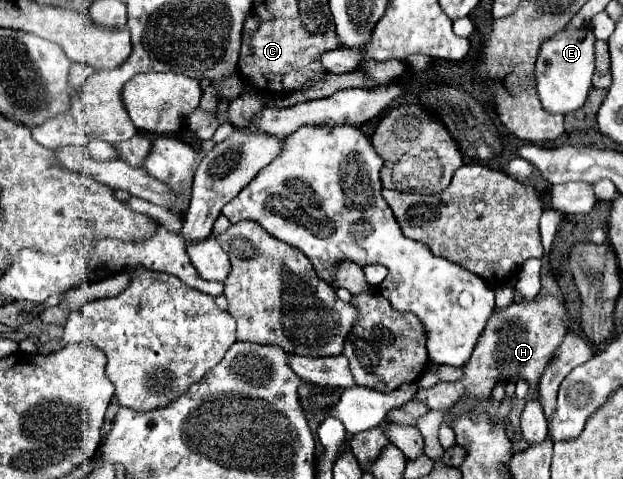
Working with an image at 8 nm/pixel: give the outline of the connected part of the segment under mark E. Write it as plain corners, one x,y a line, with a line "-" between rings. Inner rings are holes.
563,28
545,44
541,44
537,62
535,62
535,80
537,80
537,94
547,112
567,114
573,110
579,110
585,100
587,92
591,88
591,76
595,70
595,34
591,28

